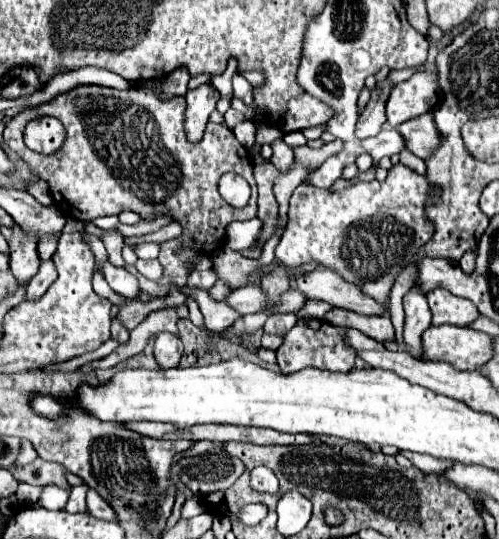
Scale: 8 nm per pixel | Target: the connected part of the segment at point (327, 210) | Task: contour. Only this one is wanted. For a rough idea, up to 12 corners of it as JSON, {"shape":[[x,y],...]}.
{"shape":[[426,177],[298,185],[276,247],[388,303],[432,233]]}

